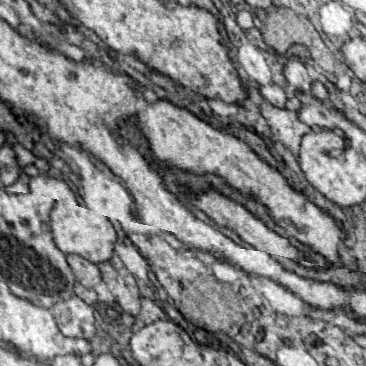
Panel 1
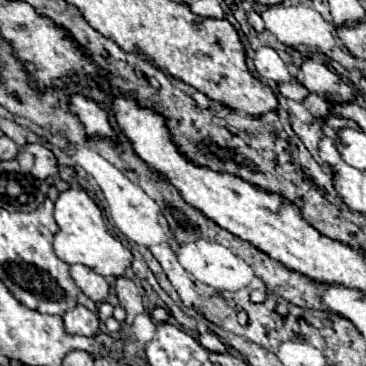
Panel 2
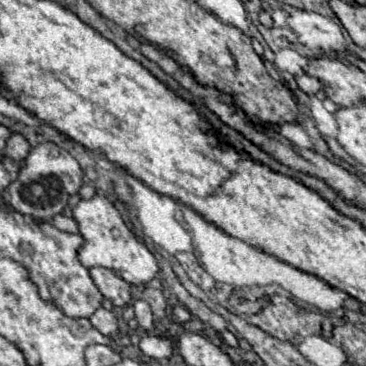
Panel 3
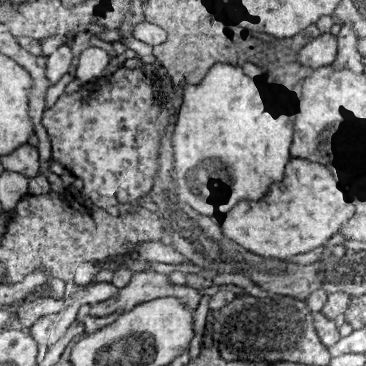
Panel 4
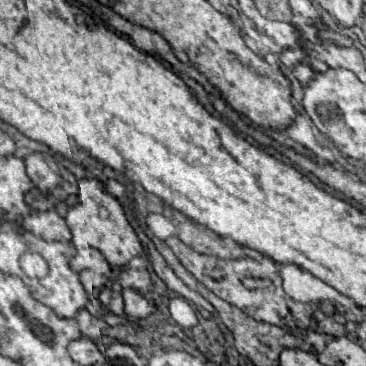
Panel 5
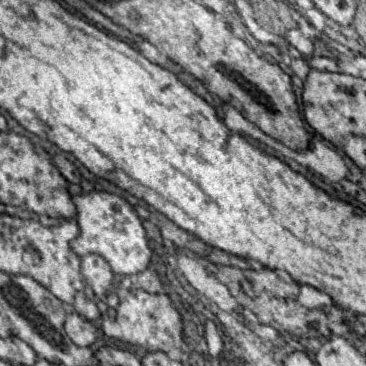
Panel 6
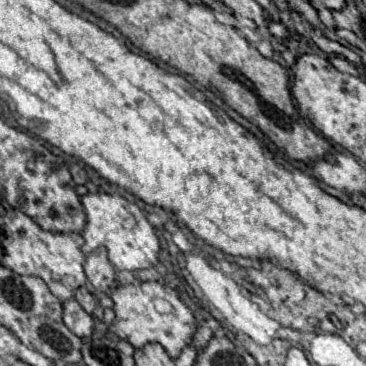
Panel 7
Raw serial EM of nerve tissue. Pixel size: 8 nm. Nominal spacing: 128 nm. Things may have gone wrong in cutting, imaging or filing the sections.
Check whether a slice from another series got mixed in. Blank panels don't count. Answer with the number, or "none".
4

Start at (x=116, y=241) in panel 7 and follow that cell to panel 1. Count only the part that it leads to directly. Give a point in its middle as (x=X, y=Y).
(x=78, y=223)

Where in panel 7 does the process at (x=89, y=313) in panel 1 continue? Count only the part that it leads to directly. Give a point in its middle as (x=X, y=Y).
(x=85, y=299)

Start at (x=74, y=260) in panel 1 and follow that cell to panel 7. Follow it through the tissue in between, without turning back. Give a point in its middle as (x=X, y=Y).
(x=99, y=271)

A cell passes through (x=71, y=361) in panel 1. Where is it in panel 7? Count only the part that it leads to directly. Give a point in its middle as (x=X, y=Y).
(x=78, y=322)

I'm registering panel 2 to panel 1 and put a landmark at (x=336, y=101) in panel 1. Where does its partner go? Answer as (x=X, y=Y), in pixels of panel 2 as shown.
(x=354, y=101)

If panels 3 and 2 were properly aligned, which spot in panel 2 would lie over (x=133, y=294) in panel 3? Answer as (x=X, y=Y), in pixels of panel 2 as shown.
(x=115, y=290)

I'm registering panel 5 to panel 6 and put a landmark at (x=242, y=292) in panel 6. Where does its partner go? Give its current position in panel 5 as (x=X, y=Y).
(x=239, y=280)

